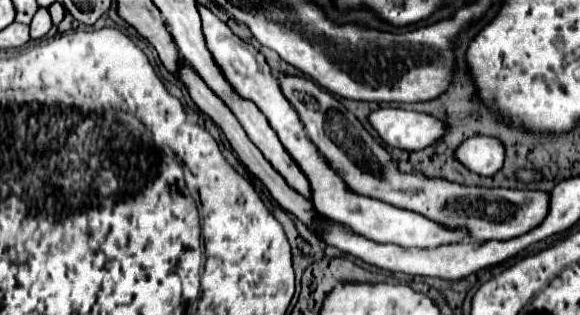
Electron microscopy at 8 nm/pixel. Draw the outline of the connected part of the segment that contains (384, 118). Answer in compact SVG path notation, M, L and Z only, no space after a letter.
M378 109L370 115L378 135L398 149L424 149L444 133L446 125L426 113L404 109Z

